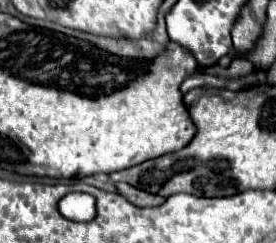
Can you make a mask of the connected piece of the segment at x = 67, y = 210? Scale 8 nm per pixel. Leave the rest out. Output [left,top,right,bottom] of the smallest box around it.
[58,192,96,222]

